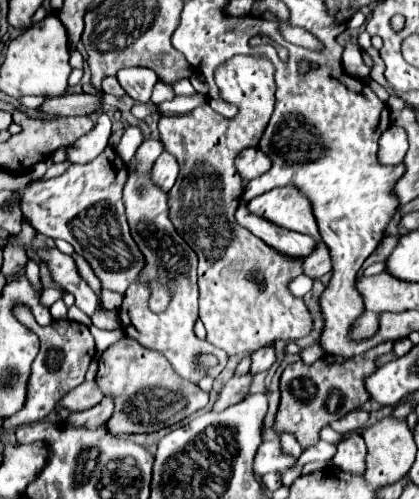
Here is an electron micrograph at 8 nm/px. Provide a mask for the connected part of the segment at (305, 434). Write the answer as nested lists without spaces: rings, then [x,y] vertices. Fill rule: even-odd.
[[[384,342],[358,356],[358,362],[342,356],[324,356],[322,360],[306,366],[302,360],[290,364],[280,380],[280,408],[276,414],[276,428],[280,432],[296,434],[302,448],[308,448],[318,442],[318,432],[330,422],[346,416],[350,410],[360,408],[368,396],[362,380],[376,368],[376,358],[392,352],[392,342]]]

